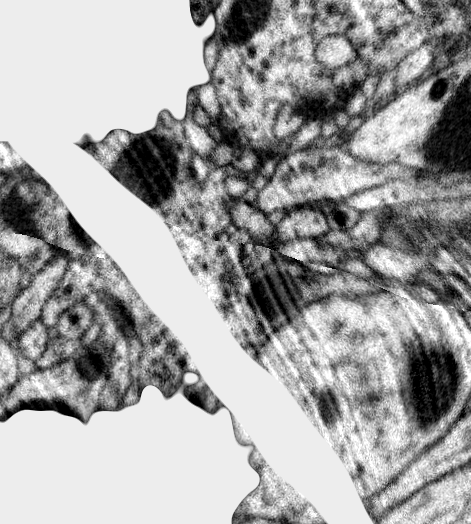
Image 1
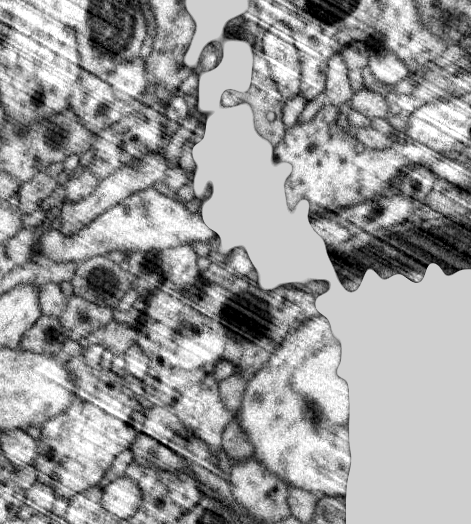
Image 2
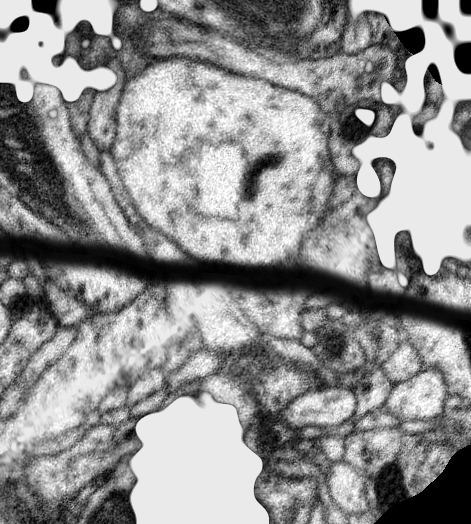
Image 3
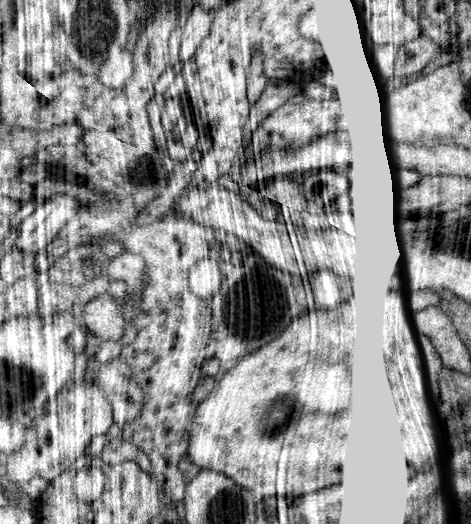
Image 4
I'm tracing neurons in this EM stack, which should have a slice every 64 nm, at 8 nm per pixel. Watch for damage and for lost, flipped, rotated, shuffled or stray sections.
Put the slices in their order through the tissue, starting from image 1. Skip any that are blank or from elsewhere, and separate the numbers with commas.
1, 4, 3, 2

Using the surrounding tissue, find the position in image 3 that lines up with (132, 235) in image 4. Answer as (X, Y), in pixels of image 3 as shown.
(292, 342)

